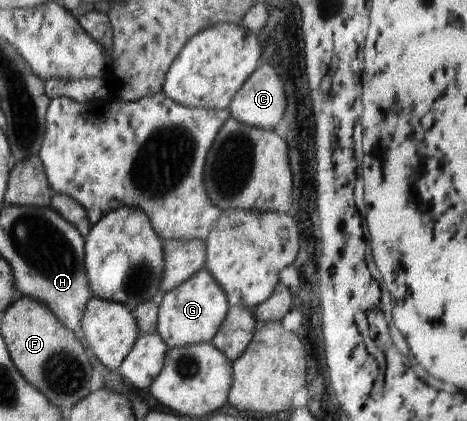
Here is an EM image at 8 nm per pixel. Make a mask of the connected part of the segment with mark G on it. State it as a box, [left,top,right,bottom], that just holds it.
[157,267,230,348]

